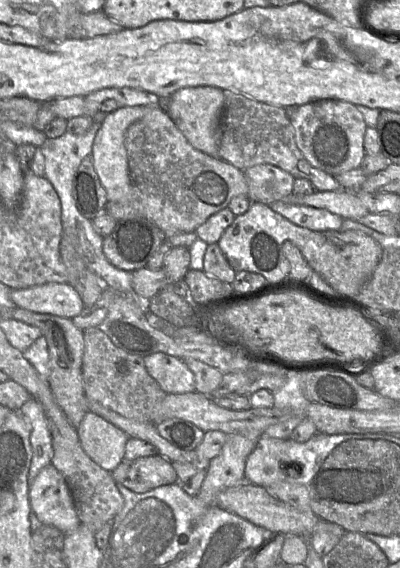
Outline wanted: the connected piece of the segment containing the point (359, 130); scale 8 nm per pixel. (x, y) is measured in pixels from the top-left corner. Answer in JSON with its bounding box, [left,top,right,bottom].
[291,100,366,175]

